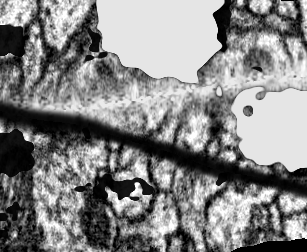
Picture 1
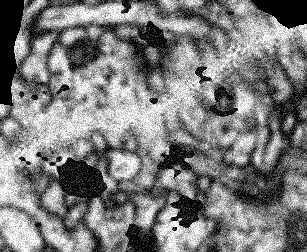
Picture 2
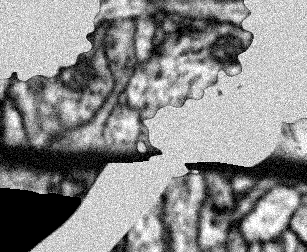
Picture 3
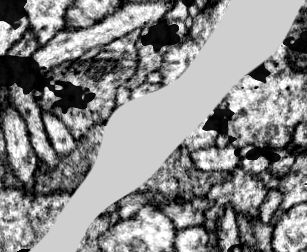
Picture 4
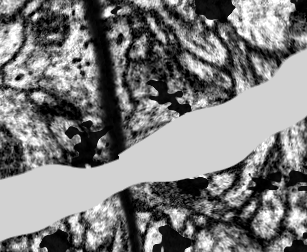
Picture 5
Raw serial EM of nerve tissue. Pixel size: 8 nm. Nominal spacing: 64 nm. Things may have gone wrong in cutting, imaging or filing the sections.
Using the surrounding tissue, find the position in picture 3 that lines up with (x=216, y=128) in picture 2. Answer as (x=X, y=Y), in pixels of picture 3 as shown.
(x=68, y=103)

